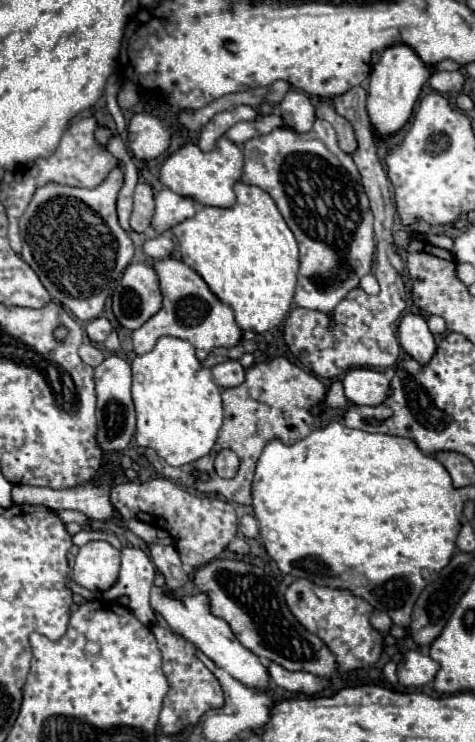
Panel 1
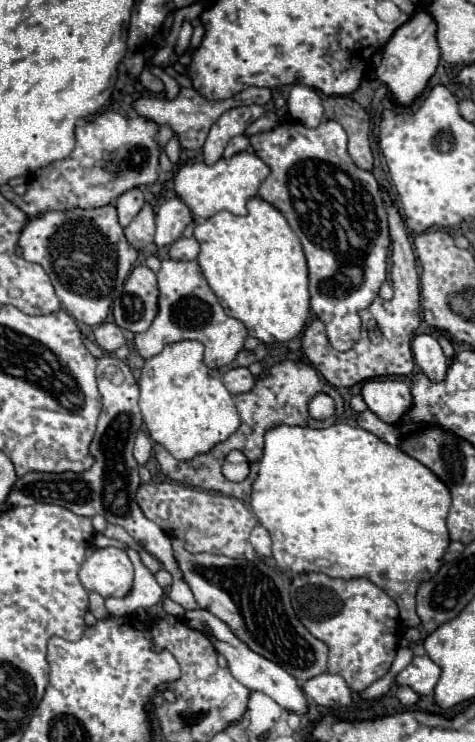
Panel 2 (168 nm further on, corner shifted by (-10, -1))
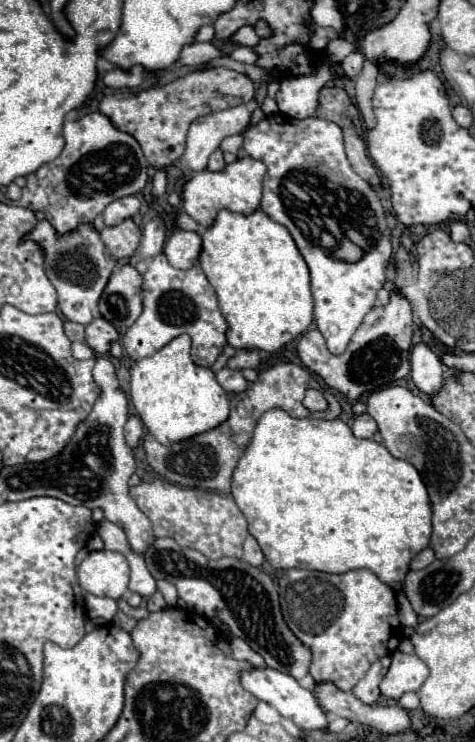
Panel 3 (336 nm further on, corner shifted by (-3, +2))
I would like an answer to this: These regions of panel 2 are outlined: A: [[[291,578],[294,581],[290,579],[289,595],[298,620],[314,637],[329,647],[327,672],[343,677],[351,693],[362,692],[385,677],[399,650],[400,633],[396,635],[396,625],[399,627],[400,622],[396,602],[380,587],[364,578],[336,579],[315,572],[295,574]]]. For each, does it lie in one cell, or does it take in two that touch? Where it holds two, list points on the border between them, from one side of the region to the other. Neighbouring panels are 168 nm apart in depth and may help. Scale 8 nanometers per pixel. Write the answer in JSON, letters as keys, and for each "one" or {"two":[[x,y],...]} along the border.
{"A":"one"}

